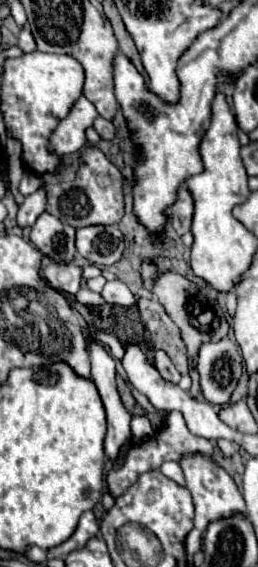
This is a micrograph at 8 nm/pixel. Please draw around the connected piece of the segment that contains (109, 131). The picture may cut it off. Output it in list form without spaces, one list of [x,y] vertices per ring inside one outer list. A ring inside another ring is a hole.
[[[97,117],[95,123],[93,123],[95,131],[101,135],[101,139],[113,139],[115,137],[115,125],[109,121],[109,119],[103,119],[103,117]]]

